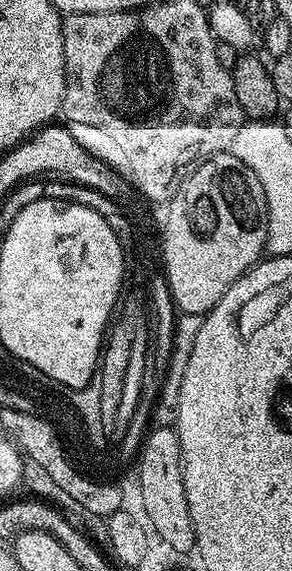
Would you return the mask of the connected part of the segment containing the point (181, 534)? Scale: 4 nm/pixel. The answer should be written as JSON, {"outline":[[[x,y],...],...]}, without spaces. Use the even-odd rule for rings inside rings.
{"outline":[[[156,426],[138,448],[140,458],[140,500],[144,503],[143,515],[150,522],[156,523],[158,535],[162,542],[172,547],[173,553],[192,552],[196,547],[196,527],[190,518],[190,506],[186,502],[186,486],[184,485],[184,460],[180,457],[180,436],[172,426]]]}

